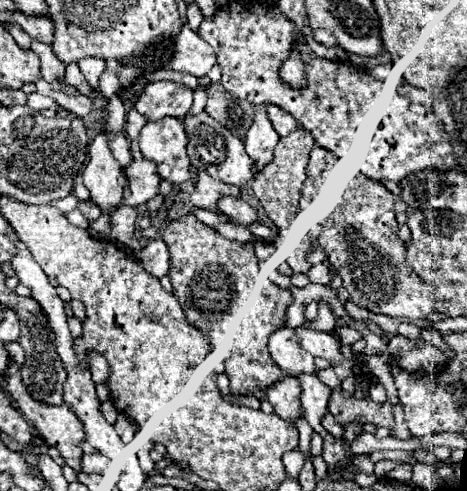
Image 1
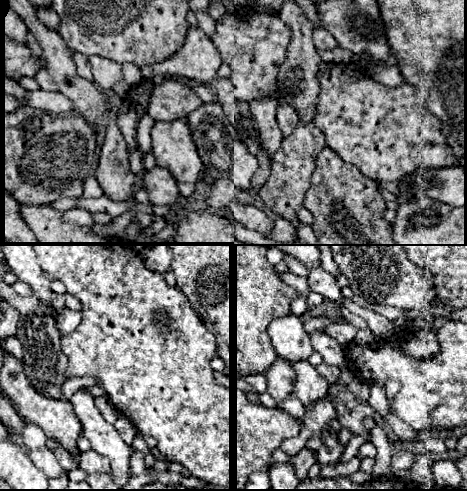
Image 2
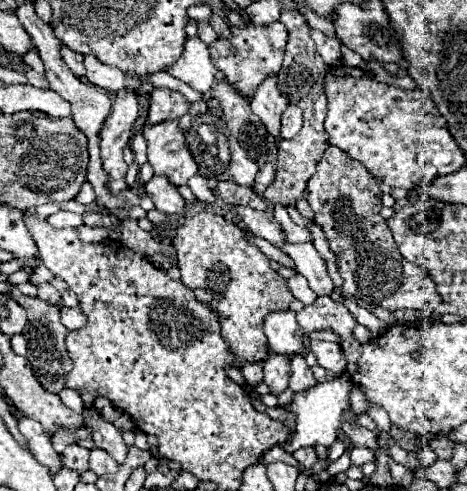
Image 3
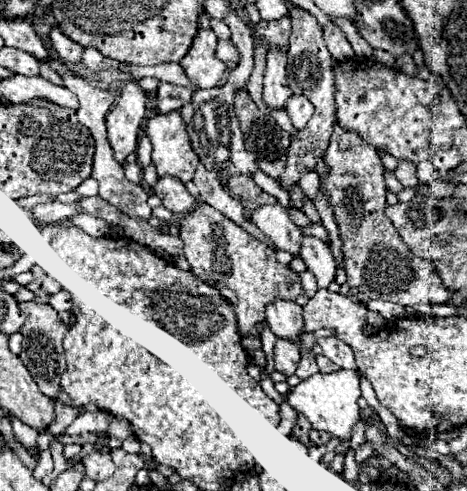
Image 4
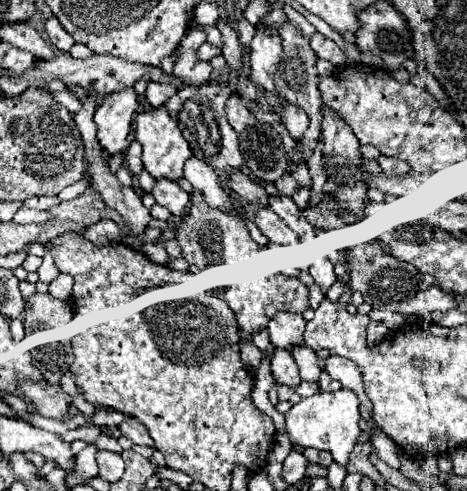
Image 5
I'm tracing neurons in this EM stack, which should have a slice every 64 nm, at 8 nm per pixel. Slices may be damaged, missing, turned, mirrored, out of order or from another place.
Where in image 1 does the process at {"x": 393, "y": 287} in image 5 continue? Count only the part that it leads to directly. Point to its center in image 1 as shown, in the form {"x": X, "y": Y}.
{"x": 359, "y": 217}

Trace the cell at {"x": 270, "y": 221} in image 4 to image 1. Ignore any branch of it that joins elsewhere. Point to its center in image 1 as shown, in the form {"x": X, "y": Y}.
{"x": 238, "y": 210}

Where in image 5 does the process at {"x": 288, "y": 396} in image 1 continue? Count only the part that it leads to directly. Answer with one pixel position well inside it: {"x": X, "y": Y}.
{"x": 285, "y": 370}

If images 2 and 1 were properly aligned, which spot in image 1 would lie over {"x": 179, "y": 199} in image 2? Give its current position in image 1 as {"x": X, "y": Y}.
{"x": 168, "y": 198}

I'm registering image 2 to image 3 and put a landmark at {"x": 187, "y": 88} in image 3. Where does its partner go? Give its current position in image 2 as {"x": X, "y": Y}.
{"x": 191, "y": 84}

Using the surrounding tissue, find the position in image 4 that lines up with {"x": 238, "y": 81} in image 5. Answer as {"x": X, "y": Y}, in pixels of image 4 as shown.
{"x": 250, "y": 81}

